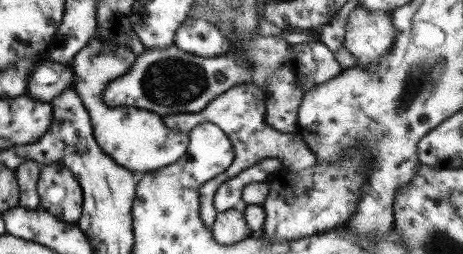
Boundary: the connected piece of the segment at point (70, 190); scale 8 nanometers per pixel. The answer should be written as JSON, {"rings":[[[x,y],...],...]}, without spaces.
{"rings":[[[50,163],[38,173],[36,192],[40,208],[61,222],[77,225],[82,211],[82,191],[71,172]]]}

